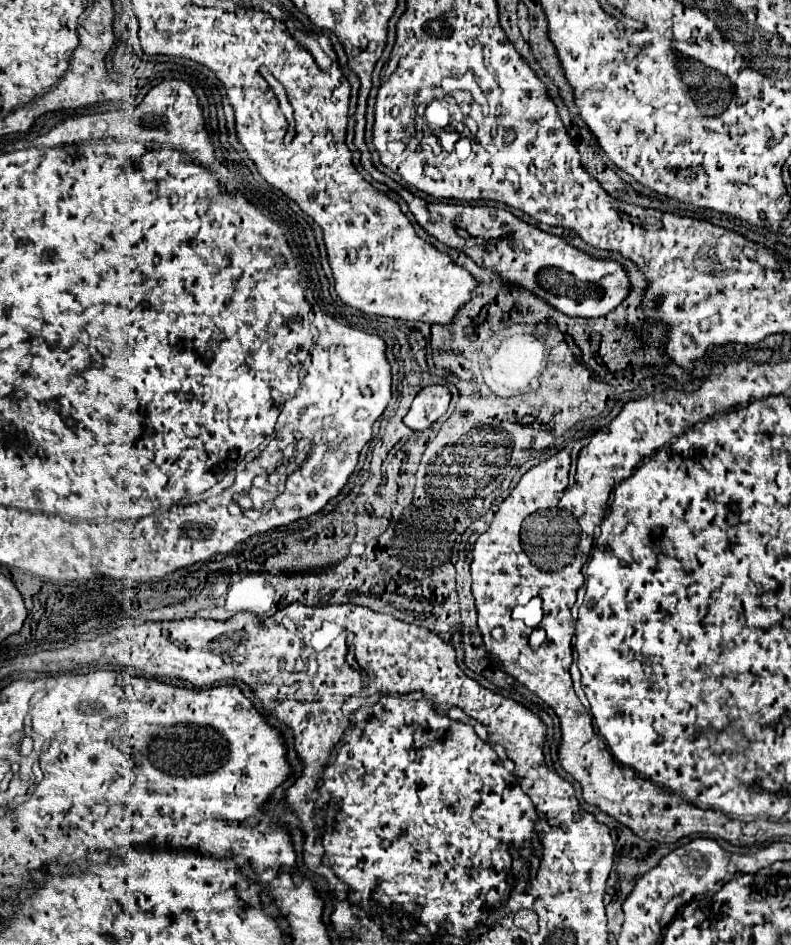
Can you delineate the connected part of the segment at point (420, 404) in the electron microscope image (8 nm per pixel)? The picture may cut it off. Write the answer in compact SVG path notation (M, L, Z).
M442 384L426 386L416 394L410 412L404 416L404 424L412 430L426 430L448 410L448 404L450 390L446 386Z

